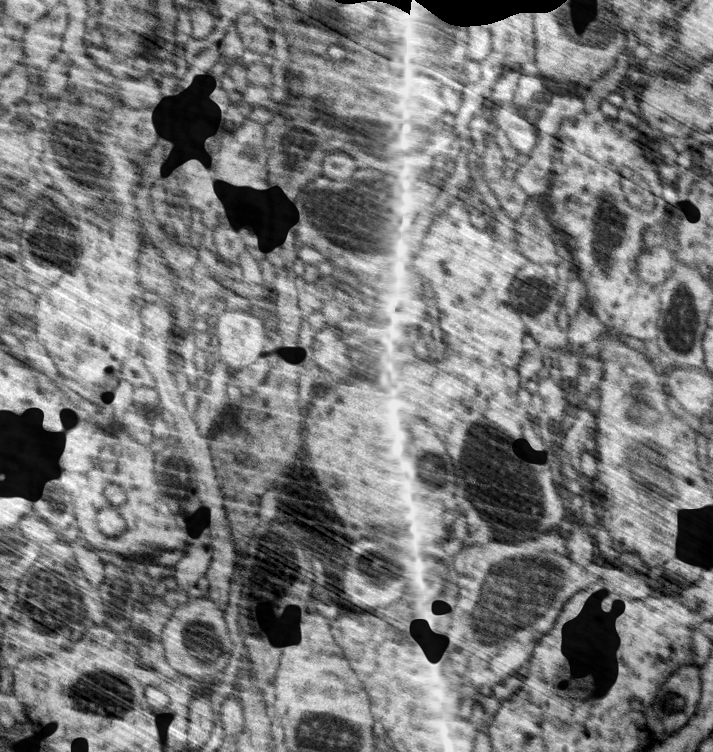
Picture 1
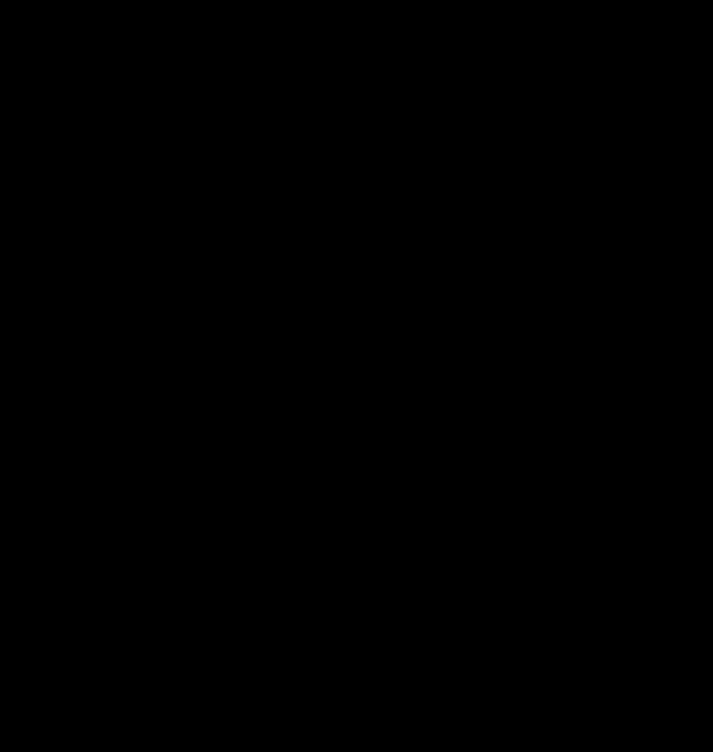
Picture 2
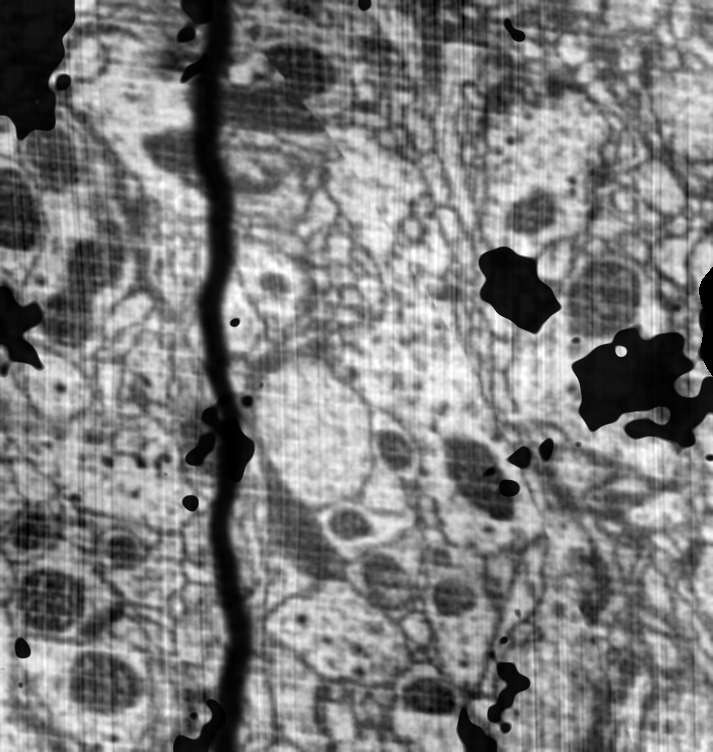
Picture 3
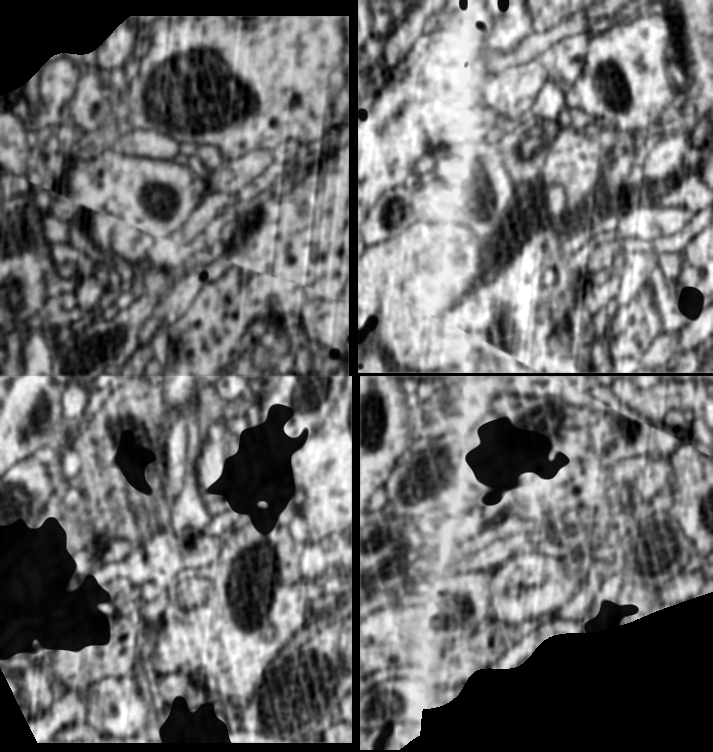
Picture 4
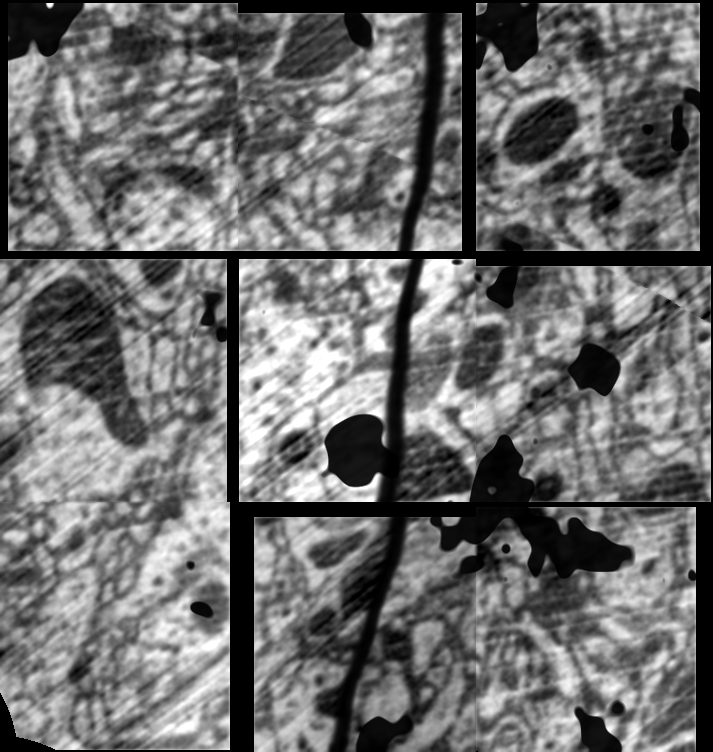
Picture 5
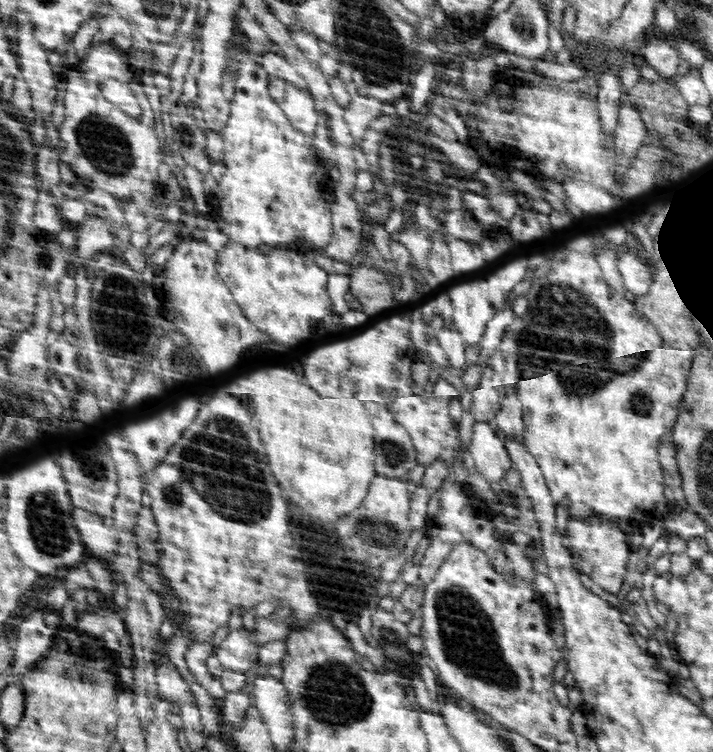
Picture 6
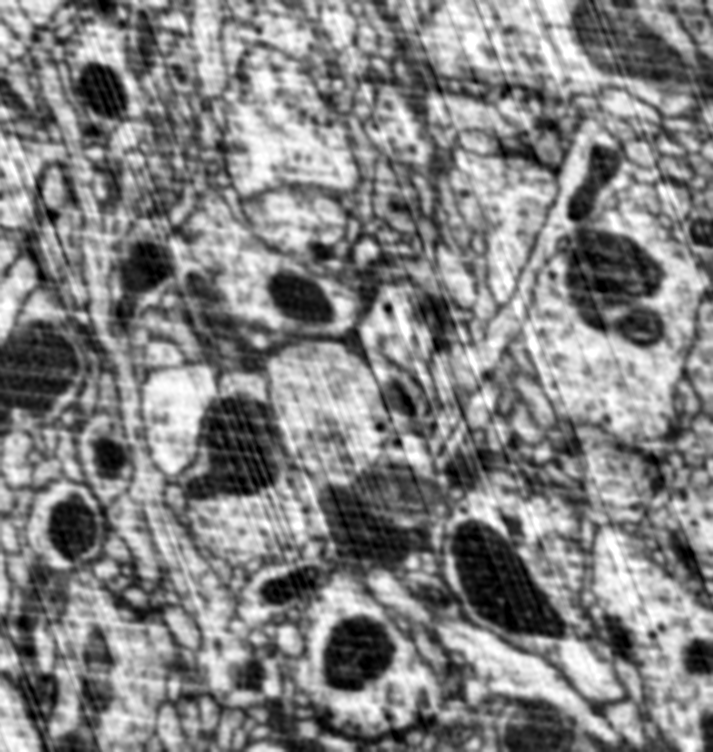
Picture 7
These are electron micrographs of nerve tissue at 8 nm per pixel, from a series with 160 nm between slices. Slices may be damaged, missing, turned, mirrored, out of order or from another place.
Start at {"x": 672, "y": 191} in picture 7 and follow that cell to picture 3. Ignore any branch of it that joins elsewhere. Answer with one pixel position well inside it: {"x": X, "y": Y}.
{"x": 670, "y": 255}

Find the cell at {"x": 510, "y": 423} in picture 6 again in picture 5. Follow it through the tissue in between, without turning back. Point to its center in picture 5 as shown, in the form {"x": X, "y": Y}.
{"x": 161, "y": 376}

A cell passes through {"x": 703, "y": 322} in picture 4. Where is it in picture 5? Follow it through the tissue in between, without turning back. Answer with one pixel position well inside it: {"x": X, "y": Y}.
{"x": 493, "y": 701}

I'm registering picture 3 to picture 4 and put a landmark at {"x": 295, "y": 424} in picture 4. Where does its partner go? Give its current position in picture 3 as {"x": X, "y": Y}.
{"x": 248, "y": 258}

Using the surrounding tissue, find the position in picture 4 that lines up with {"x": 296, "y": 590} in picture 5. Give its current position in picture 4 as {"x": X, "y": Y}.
{"x": 502, "y": 119}

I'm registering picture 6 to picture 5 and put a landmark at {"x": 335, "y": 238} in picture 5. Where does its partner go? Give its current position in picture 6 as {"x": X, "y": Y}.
{"x": 318, "y": 270}

